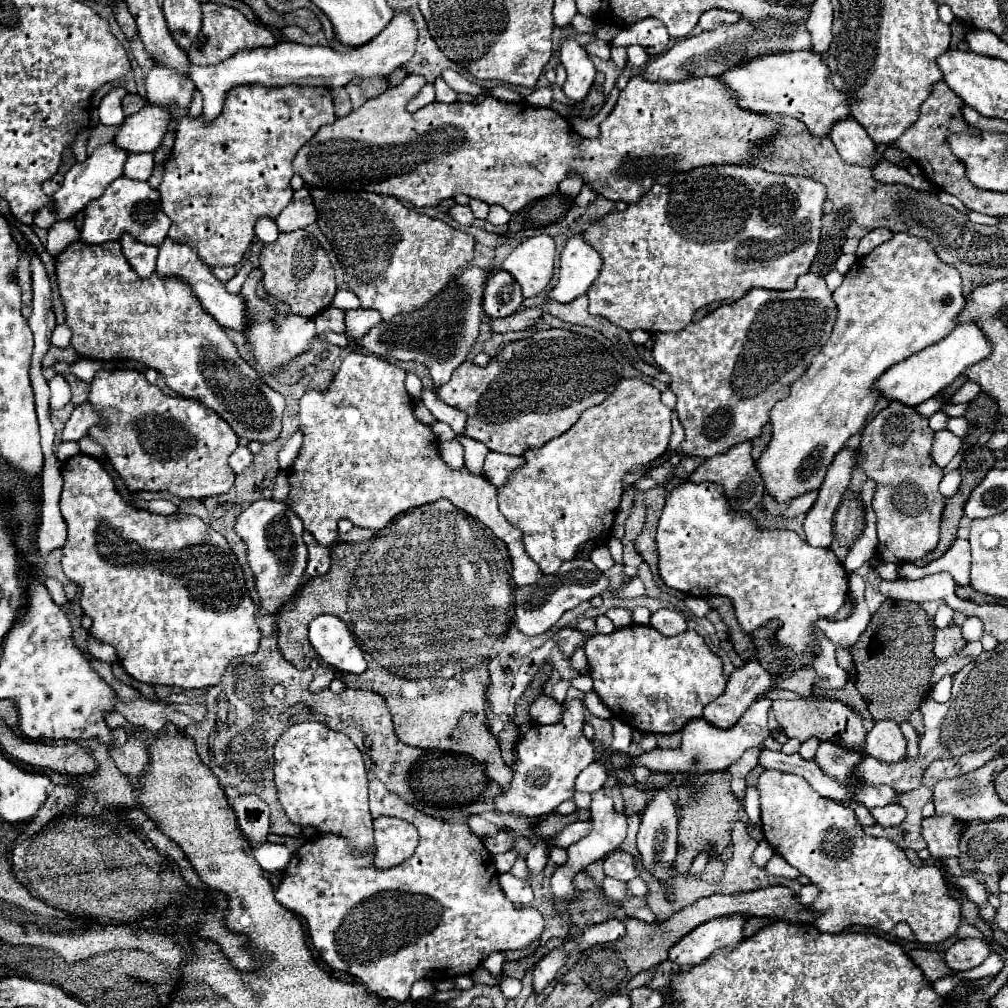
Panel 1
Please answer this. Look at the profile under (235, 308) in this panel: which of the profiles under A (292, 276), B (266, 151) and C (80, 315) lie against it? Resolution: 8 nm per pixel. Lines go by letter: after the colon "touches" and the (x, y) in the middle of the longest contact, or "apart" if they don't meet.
A: apart
B: touches (193, 247)
C: touches (195, 296)

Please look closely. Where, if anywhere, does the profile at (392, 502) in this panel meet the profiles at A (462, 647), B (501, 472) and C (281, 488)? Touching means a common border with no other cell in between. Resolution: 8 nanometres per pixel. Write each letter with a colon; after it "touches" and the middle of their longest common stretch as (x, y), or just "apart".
A: touches (488, 528)
B: touches (489, 481)
C: touches (288, 484)

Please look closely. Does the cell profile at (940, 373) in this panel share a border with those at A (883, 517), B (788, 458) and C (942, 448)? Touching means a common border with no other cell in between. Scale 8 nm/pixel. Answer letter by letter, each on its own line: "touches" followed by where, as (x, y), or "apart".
A: touches (903, 404)
B: touches (904, 360)
C: apart

